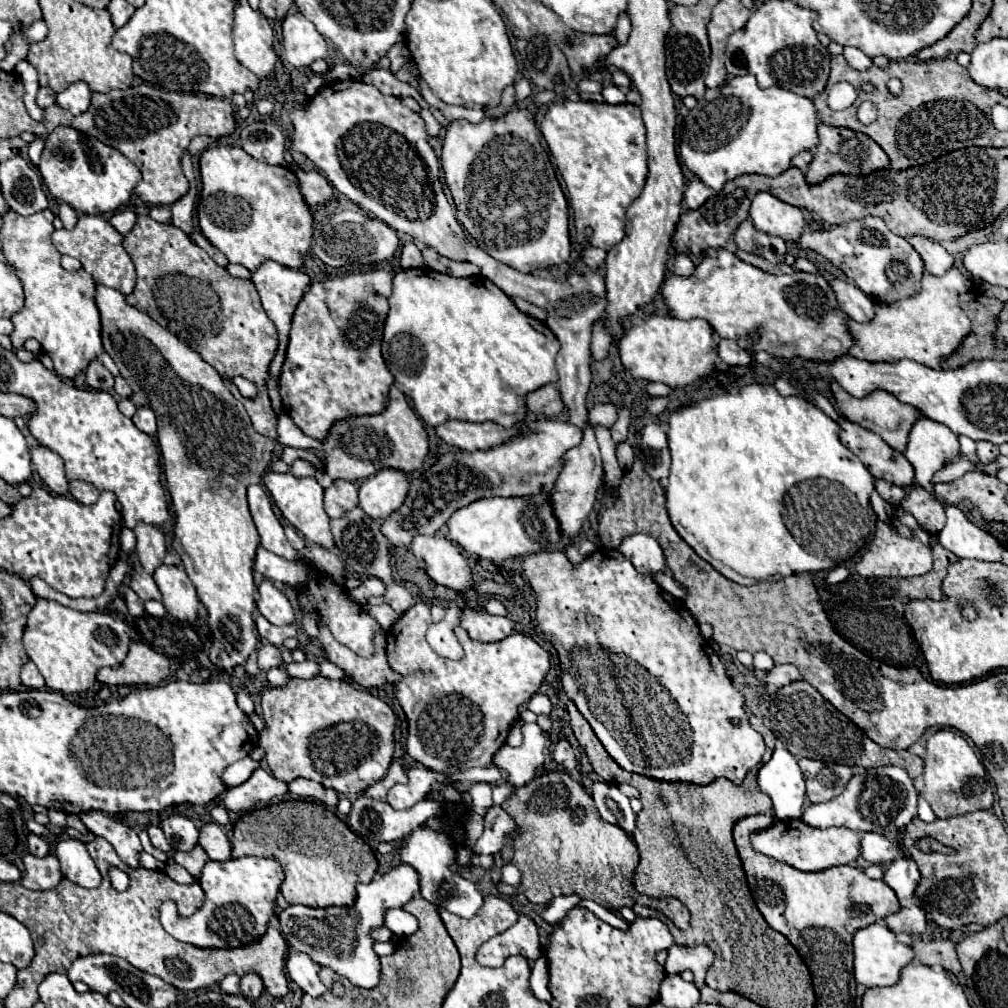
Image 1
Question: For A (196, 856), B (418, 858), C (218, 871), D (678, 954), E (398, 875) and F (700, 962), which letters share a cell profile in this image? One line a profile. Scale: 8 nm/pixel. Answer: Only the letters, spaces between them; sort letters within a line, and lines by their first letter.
A
B
C
D F
E

